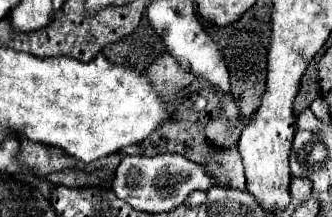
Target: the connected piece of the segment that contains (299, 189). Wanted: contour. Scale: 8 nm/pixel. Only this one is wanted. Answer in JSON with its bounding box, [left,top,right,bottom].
[290,178,312,200]

